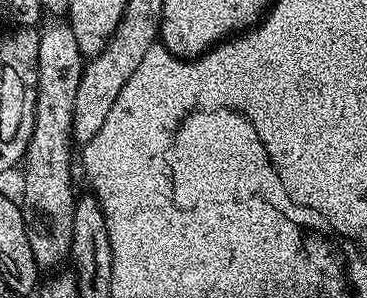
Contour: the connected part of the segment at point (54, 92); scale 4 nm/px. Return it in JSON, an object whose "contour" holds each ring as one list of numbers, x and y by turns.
{"contour":[[69,23,50,25,38,39,38,90,30,141,26,144,26,190,20,208,32,243,32,255,39,270,50,271,69,258,76,192,70,186,70,145,74,141,76,87,84,68,84,58]]}

